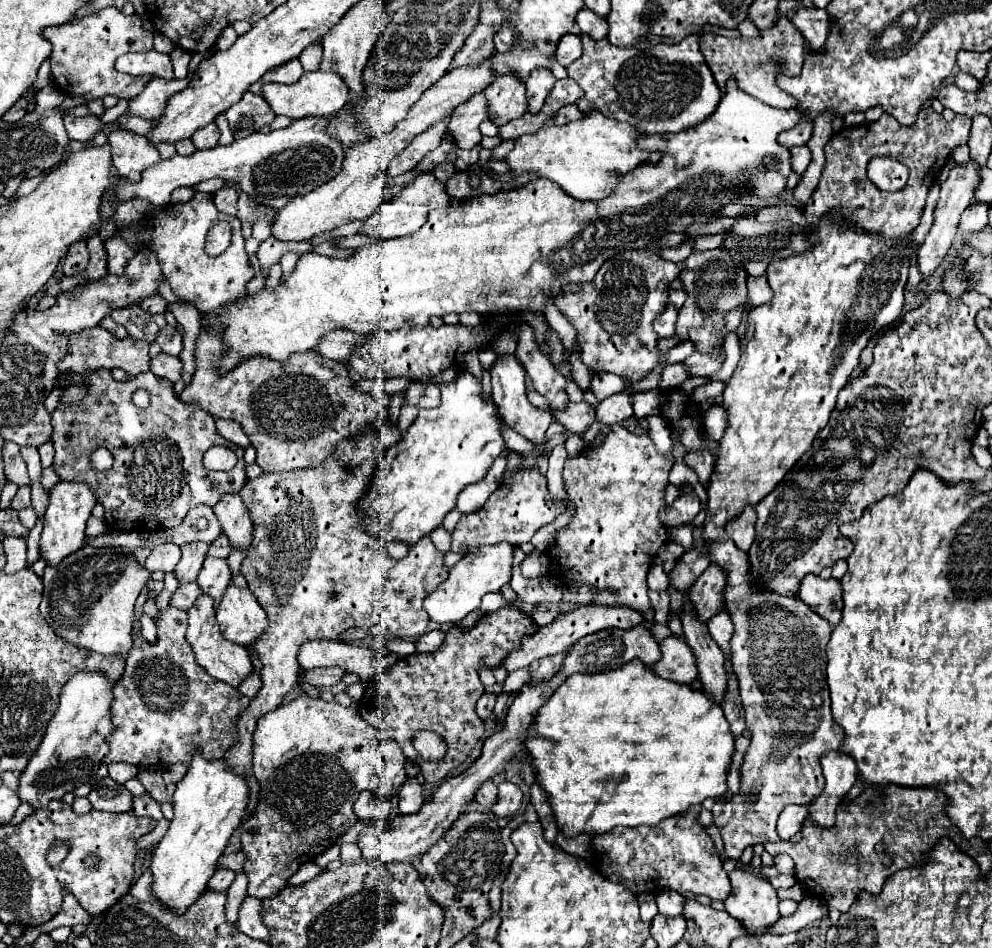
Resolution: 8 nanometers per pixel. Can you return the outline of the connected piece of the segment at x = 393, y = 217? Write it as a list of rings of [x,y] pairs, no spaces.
[[[422,173],[414,179],[414,183],[406,185],[398,195],[384,199],[382,205],[364,221],[364,225],[360,227],[358,233],[374,237],[374,239],[406,237],[410,233],[416,233],[422,227],[428,211],[432,211],[436,207],[448,207],[448,205],[450,205],[450,197],[446,193],[444,183],[440,183],[432,173]]]

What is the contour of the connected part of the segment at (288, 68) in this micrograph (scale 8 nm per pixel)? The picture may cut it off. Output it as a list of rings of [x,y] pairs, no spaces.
[[[298,59],[288,61],[286,65],[280,65],[278,69],[272,69],[272,73],[266,73],[266,77],[262,77],[264,83],[296,83],[300,79],[300,75],[304,73],[302,65]]]

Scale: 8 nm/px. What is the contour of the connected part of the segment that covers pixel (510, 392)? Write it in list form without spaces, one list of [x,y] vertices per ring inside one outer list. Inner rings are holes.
[[[500,355],[496,365],[492,367],[492,401],[498,409],[498,415],[502,417],[502,421],[514,429],[516,433],[520,433],[522,437],[526,437],[528,441],[532,441],[536,447],[546,443],[546,429],[552,423],[552,415],[546,409],[534,407],[524,393],[524,379],[526,379],[526,371],[524,367],[516,361],[514,355]]]

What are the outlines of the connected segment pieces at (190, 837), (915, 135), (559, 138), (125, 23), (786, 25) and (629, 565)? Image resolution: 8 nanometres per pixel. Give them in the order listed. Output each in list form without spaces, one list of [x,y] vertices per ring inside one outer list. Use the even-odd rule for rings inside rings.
[[[196,753],[186,777],[176,785],[172,805],[174,819],[162,841],[152,849],[150,873],[154,879],[154,897],[172,913],[182,915],[206,891],[206,883],[216,871],[218,857],[234,829],[242,823],[248,805],[248,783],[230,773],[222,759],[206,761]]]
[[[928,107],[918,111],[918,119],[912,127],[904,127],[894,117],[884,113],[874,123],[844,127],[842,131],[834,133],[824,147],[826,165],[820,183],[804,207],[808,225],[814,225],[826,215],[832,215],[834,219],[842,219],[848,225],[866,229],[870,233],[880,233],[886,239],[908,237],[920,223],[930,185],[938,181],[938,175],[946,165],[950,151],[956,145],[964,145],[968,141],[970,127],[972,119],[966,115],[956,115],[948,123],[940,113]],[[876,155],[894,157],[910,169],[910,179],[902,191],[884,193],[866,177],[866,167]]]
[[[588,113],[582,119],[570,121],[562,127],[550,123],[538,129],[538,133],[518,137],[506,161],[510,163],[514,177],[532,171],[558,183],[570,197],[578,201],[598,201],[608,195],[610,189],[614,189],[614,183],[618,181],[614,175],[616,169],[618,173],[630,173],[640,163],[660,161],[662,153],[642,151],[636,147],[640,135],[642,131],[628,123],[604,117],[602,113]]]
[[[116,7],[100,9],[80,21],[70,21],[66,25],[48,27],[42,37],[52,43],[52,53],[48,57],[52,67],[52,77],[56,85],[66,95],[80,95],[88,101],[100,99],[106,95],[116,95],[122,99],[134,99],[142,93],[142,85],[152,78],[150,75],[132,76],[118,73],[114,61],[128,51],[150,51],[154,35],[142,29],[140,15],[122,15]]]
[[[780,1],[778,23],[770,29],[764,29],[760,33],[760,39],[758,37],[726,39],[716,33],[700,35],[700,51],[718,83],[722,95],[726,91],[726,81],[734,79],[742,91],[746,91],[748,95],[754,95],[756,99],[764,101],[770,107],[778,107],[778,109],[796,109],[798,107],[798,101],[794,101],[794,97],[790,97],[786,91],[782,91],[776,85],[778,73],[796,77],[802,71],[802,63],[804,63],[804,37],[788,19],[788,11],[792,11],[794,5],[796,5],[796,1]]]
[[[612,425],[604,443],[598,447],[586,447],[578,457],[568,459],[564,465],[564,489],[576,505],[572,521],[558,531],[554,547],[550,547],[550,575],[562,583],[586,583],[596,589],[596,603],[604,605],[628,605],[644,613],[646,623],[652,625],[654,611],[648,601],[646,573],[654,553],[668,541],[668,531],[660,521],[660,509],[664,505],[664,487],[668,485],[668,473],[674,465],[672,455],[660,455],[648,435],[634,435],[622,425]]]

